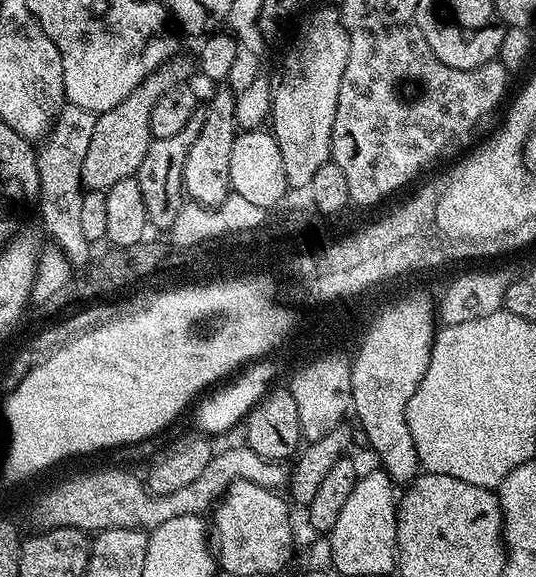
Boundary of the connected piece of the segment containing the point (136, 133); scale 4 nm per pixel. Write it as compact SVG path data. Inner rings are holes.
M177 52L161 62L157 70L150 72L150 76L146 76L146 80L142 80L142 84L138 84L130 96L126 96L126 100L114 104L114 108L97 113L90 148L87 149L82 167L81 184L85 191L107 192L114 184L118 184L118 180L135 175L152 143L150 112L154 112L154 104L158 104L162 92L170 92L170 88L185 85L192 70L194 74L193 59L191 62L183 52Z

